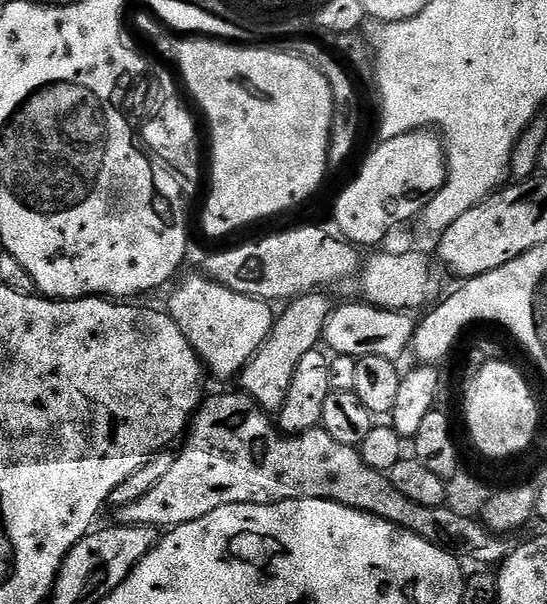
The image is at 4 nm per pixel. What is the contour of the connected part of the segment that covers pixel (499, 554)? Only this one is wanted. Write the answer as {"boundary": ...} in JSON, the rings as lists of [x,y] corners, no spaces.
{"boundary":[[[234,390],[235,392],[227,392],[224,396],[208,395],[203,403],[199,406],[199,411],[195,413],[190,425],[189,431],[186,433],[185,439],[182,441],[183,449],[172,459],[169,466],[169,474],[165,474],[165,478],[161,478],[161,482],[157,486],[153,486],[153,490],[149,490],[149,494],[145,494],[143,498],[137,498],[135,502],[129,506],[118,509],[117,520],[120,524],[140,524],[141,526],[151,526],[160,530],[170,530],[176,528],[179,524],[185,522],[193,522],[197,518],[201,518],[205,514],[213,514],[213,510],[217,510],[226,504],[276,504],[282,500],[332,500],[338,504],[344,504],[350,508],[356,508],[362,512],[372,512],[374,516],[379,516],[382,520],[388,520],[390,524],[397,528],[404,528],[406,532],[416,532],[421,538],[425,538],[429,542],[433,542],[437,547],[444,548],[446,552],[454,554],[456,557],[462,558],[464,561],[476,560],[477,563],[483,564],[479,566],[491,566],[487,564],[502,565],[503,561],[511,555],[512,545],[507,545],[502,535],[492,532],[482,519],[471,519],[455,514],[448,506],[441,508],[430,508],[429,506],[417,506],[417,502],[409,502],[409,498],[405,498],[405,494],[401,494],[401,490],[397,490],[397,486],[393,486],[390,479],[384,473],[373,470],[359,453],[358,448],[350,448],[341,442],[337,442],[333,438],[329,438],[329,434],[322,430],[314,432],[303,432],[300,436],[288,436],[279,431],[276,421],[272,419],[268,413],[263,411],[263,407],[257,403],[255,399],[248,396],[242,390]]]}

